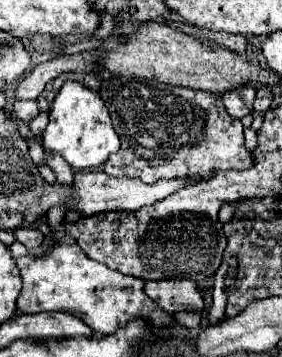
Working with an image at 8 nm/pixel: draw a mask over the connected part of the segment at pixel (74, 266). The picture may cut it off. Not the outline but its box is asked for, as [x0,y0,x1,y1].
[16,245,170,335]

